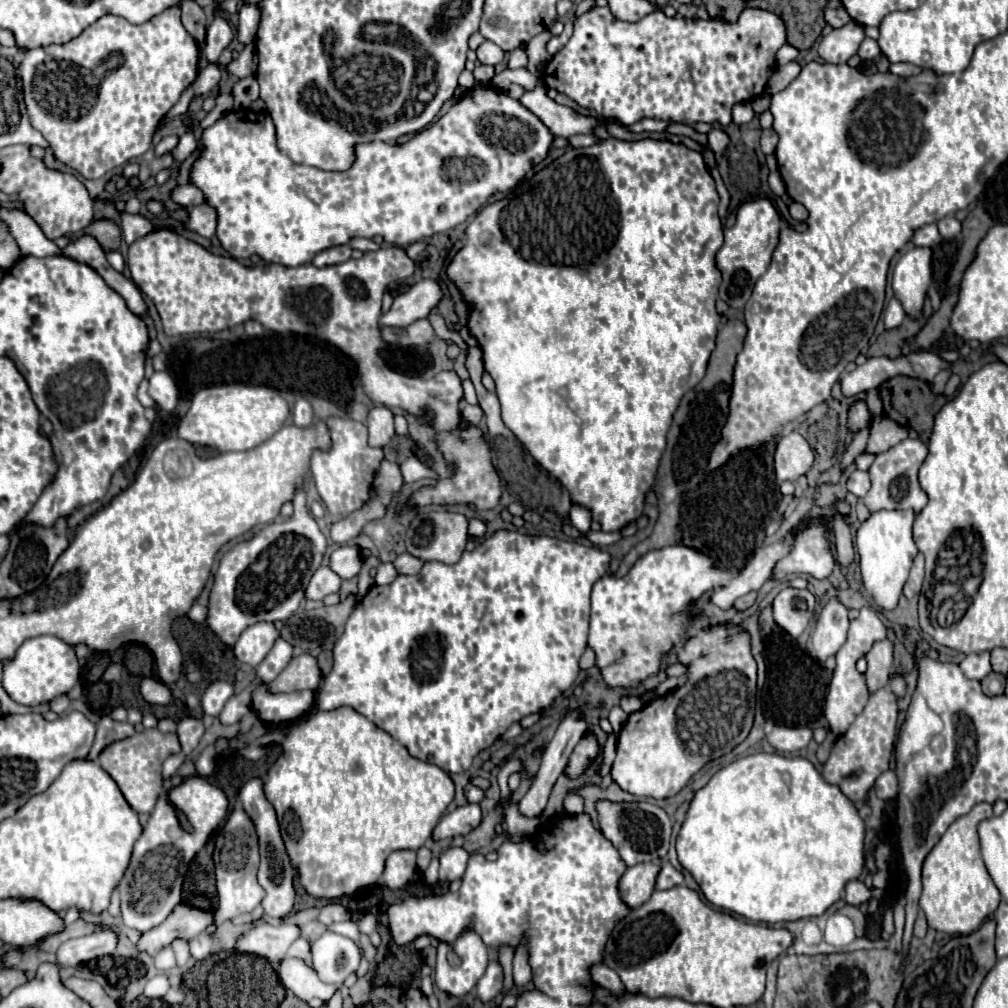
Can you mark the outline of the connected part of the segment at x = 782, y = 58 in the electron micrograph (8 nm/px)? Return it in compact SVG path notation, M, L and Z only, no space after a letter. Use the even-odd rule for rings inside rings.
M784 44L784 46L778 50L778 54L776 54L776 62L778 62L778 64L788 64L788 62L792 62L796 56L798 56L798 50L796 50L794 46L790 46L790 44Z

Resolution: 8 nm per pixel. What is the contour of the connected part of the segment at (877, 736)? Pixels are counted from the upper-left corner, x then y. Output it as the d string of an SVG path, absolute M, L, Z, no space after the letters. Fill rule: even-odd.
M882 688L880 692L874 692L870 696L864 712L852 722L848 732L838 736L830 752L830 758L824 764L822 776L828 784L838 786L850 802L860 802L872 788L876 776L888 770L896 740L896 718L898 718L898 698L892 690ZM856 768L860 768L860 772ZM864 768L868 768L868 772Z

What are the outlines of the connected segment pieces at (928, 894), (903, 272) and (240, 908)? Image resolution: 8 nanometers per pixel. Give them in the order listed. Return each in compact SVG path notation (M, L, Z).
M980 802L976 804L966 816L958 818L948 830L946 834L938 840L938 844L932 848L932 852L926 856L924 860L924 866L922 866L922 896L920 896L920 908L924 910L926 914L926 920L928 920L928 926L934 928L934 930L940 930L940 932L946 932L946 934L952 934L952 936L958 936L958 934L970 934L974 932L990 914L996 912L1002 896L996 888L996 884L992 882L986 866L984 866L984 860L980 856L980 838L978 838L978 824L980 820L984 818L990 818L992 816L992 806L988 802Z
M908 248L906 254L900 256L894 276L892 288L896 298L902 302L906 314L920 316L922 302L926 298L926 290L932 278L932 250L930 248Z
M236 806L230 814L228 822L216 834L216 848L214 848L214 864L216 864L216 888L218 888L218 908L214 910L216 924L224 924L240 914L252 912L264 898L264 888L256 882L256 868L258 868L258 844L256 832L248 814Z

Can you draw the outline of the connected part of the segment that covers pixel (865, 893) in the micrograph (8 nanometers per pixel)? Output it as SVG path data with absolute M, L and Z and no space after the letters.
M852 880L852 882L848 882L848 884L846 884L844 898L846 898L846 902L848 902L848 904L858 906L858 904L866 902L870 896L872 896L872 892L866 888L866 884L864 884L864 882L860 882L860 880Z

